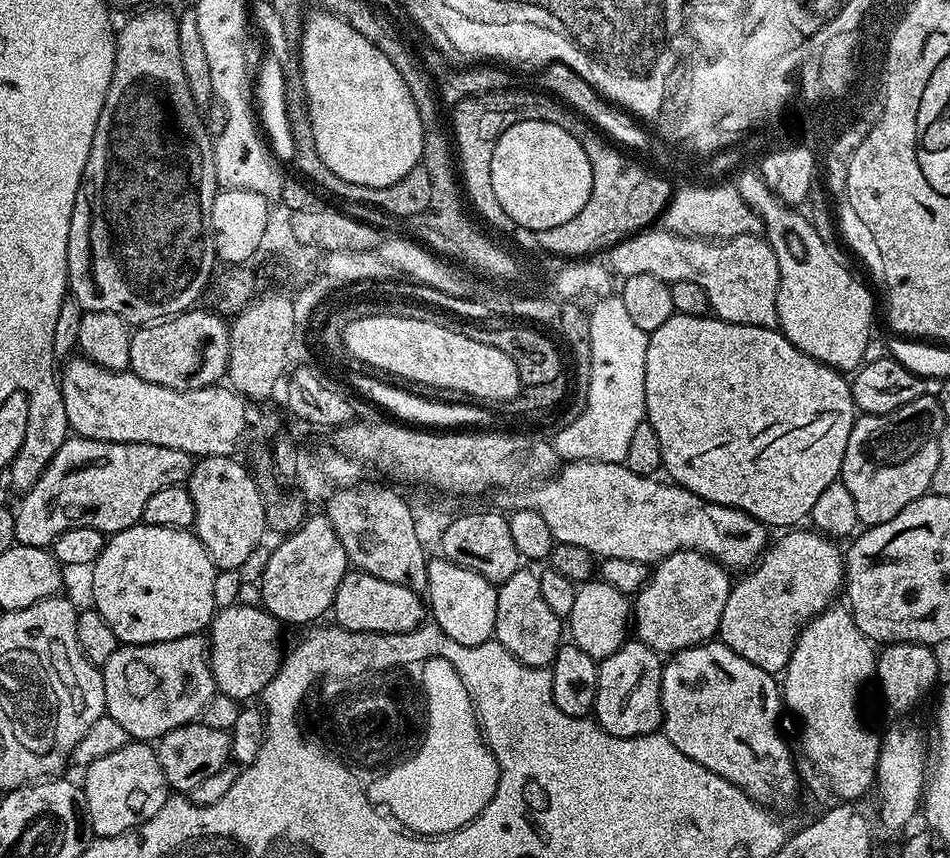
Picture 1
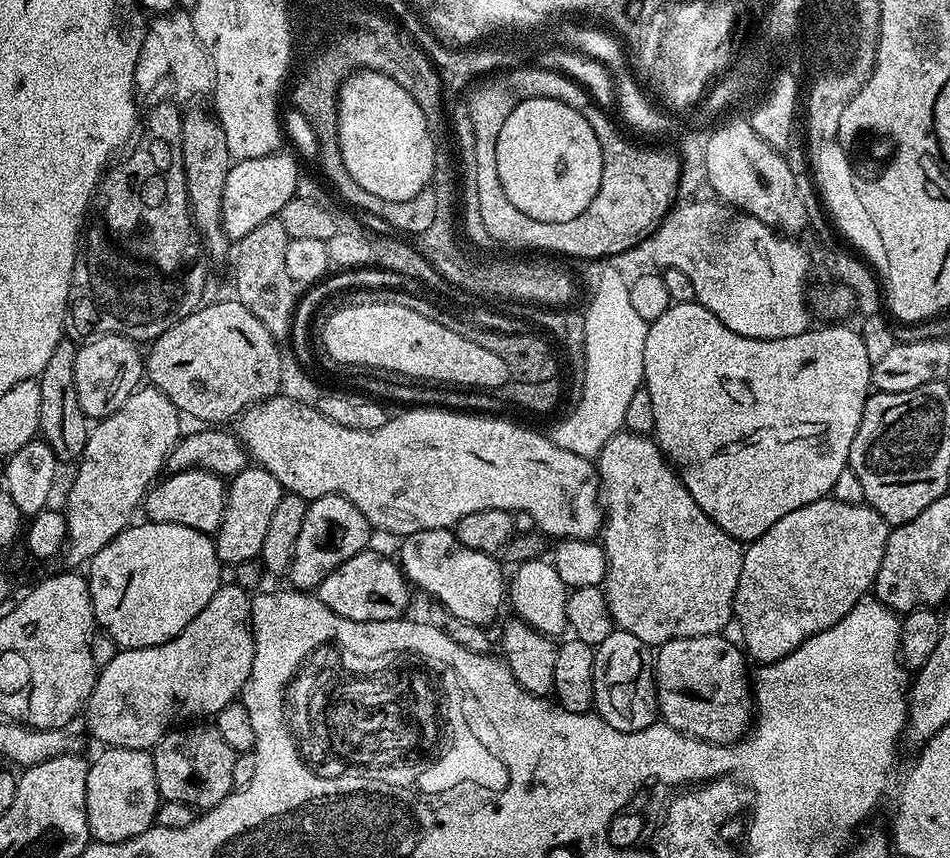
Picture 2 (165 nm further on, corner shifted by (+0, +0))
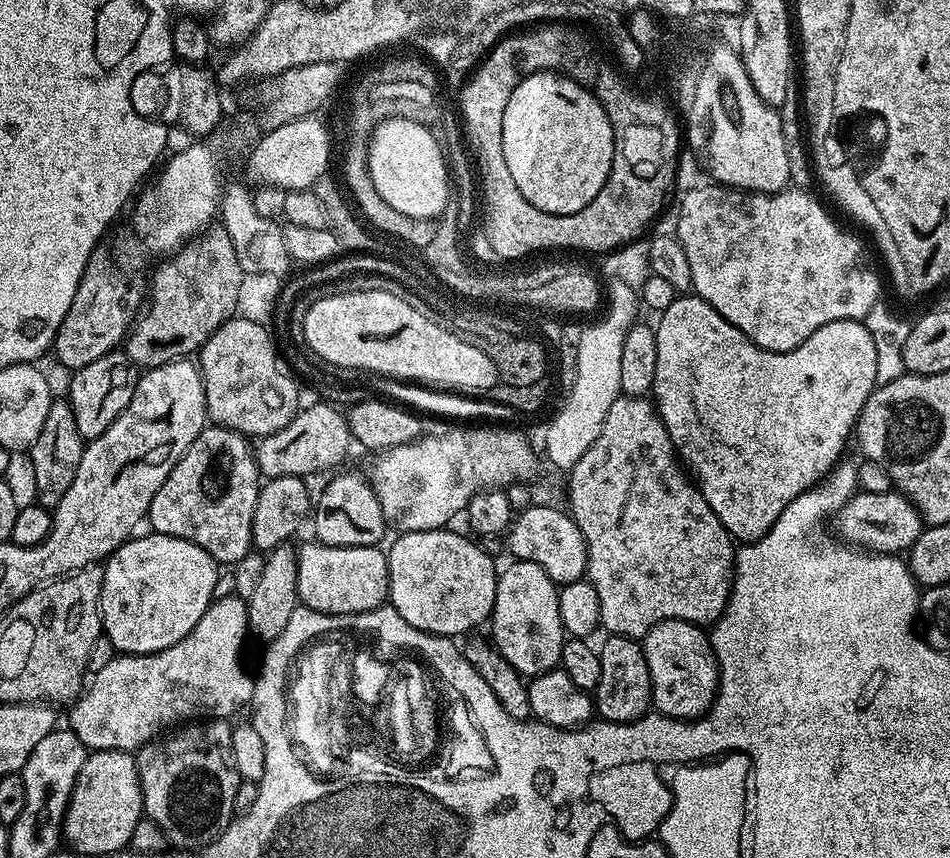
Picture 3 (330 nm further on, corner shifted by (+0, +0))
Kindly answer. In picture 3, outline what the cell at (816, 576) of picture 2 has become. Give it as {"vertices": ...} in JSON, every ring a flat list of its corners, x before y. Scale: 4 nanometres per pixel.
{"vertices":[[857,491,847,500,834,517,834,532,845,544,869,552,904,554,920,537,922,521,916,507,898,491,870,494]]}

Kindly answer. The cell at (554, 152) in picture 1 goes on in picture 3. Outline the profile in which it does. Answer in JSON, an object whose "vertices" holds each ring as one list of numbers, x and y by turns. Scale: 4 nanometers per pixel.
{"vertices":[[555,70,531,72,523,76,518,86,514,86,514,94,510,94,510,102,506,102,506,114,502,114,502,154,506,154,506,166,510,169,510,178,514,178,514,186,518,186,522,198,526,198,530,206,538,206,538,210,546,210,546,214,574,214,594,202,598,190,602,190,610,174,610,166,614,162,614,130,610,126,610,118,606,118,606,110,598,102,591,87]]}

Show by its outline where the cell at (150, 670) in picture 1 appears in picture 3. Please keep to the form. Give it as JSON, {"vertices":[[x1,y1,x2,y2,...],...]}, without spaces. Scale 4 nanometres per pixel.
{"vertices":[[227,595,213,599,206,614,198,618,198,626,194,626,194,630,190,630,190,634,186,634,182,642,174,642,174,646,166,650,141,656,116,654,112,661,91,677,90,683,71,705,70,731,84,743,85,748,98,752,118,750,135,753,142,745,173,726,180,726,197,718,232,718,243,704,245,707,251,701,254,680,250,672,248,676,240,661,244,635,248,636,250,632,248,606,239,596]]}

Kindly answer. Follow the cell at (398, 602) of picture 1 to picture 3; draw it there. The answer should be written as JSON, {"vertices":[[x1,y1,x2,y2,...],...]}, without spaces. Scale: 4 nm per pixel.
{"vertices":[[319,542,299,545,297,558,297,594,305,608,349,616,351,612,369,612,385,607,388,600,388,557,380,546,330,546]]}

